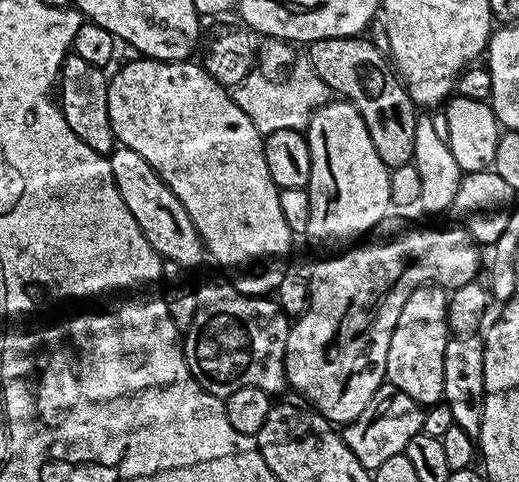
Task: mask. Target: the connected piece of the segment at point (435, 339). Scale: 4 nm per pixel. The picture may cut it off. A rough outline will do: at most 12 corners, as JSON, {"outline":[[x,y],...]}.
{"outline":[[418,287],[388,347],[385,382],[443,402],[447,292]]}

